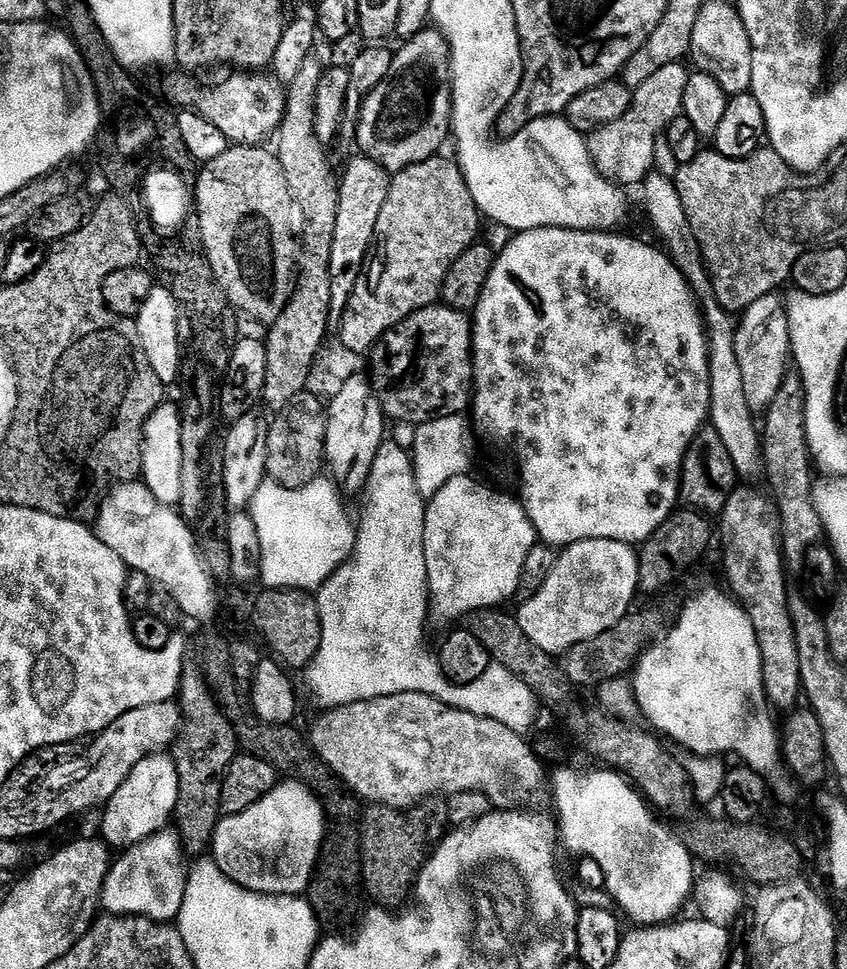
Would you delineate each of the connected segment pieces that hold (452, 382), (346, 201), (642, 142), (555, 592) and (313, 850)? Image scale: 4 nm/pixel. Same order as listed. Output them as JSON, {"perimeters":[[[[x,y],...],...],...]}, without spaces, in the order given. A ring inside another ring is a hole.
{"perimeters":[[[[429,306],[410,314],[388,331],[392,335],[392,344],[383,337],[372,347],[370,383],[380,404],[390,402],[392,398],[392,413],[387,416],[389,421],[405,420],[411,426],[419,426],[438,416],[458,416],[469,411],[474,391],[472,325],[467,311],[447,306]]],[[[358,154],[352,159],[339,181],[339,210],[335,218],[330,250],[330,314],[329,325],[336,326],[343,321],[344,311],[351,291],[357,284],[358,267],[367,263],[371,242],[375,237],[378,214],[389,193],[391,175],[380,164]]],[[[637,87],[632,94],[632,107],[628,109],[627,114],[617,120],[612,120],[609,124],[602,124],[591,129],[587,133],[587,146],[589,156],[592,159],[597,173],[605,180],[613,182],[639,183],[646,175],[653,171],[652,163],[656,160],[656,139],[661,139],[662,129],[665,127],[656,114],[650,112],[650,92],[648,88]]],[[[579,540],[567,545],[561,552],[564,553],[555,557],[544,585],[537,592],[531,593],[520,612],[515,613],[526,638],[530,638],[534,646],[542,646],[542,650],[553,654],[569,652],[571,648],[578,646],[578,642],[586,642],[610,630],[610,626],[628,615],[633,607],[636,587],[639,589],[642,584],[637,549],[633,545],[623,544],[621,540]],[[570,592],[572,604],[566,604],[566,600],[570,600]],[[580,592],[584,592],[582,600],[586,602],[578,600]],[[590,604],[598,618],[582,618],[582,608],[588,614]],[[604,612],[606,618],[600,618],[600,614]]],[[[284,778],[254,806],[221,819],[212,835],[211,855],[235,884],[268,896],[307,893],[326,843],[326,808],[321,797],[299,778]]]]}

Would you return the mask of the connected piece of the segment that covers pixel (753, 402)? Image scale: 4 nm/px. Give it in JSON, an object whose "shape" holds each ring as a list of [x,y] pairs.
{"shape":[[[762,300],[754,302],[744,309],[736,326],[736,353],[738,366],[742,366],[742,386],[746,390],[746,402],[754,410],[767,410],[772,405],[790,372],[792,344],[788,317],[779,307],[771,308],[770,305]]]}

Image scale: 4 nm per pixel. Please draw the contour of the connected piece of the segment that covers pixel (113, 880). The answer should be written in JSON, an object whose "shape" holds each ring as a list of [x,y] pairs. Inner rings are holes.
{"shape":[[[165,830],[156,832],[140,844],[134,844],[123,853],[120,861],[113,863],[108,870],[108,877],[104,883],[102,908],[105,913],[117,916],[144,916],[148,920],[157,922],[172,922],[177,919],[182,910],[182,900],[186,894],[188,874],[184,864],[185,849],[175,831]]]}

